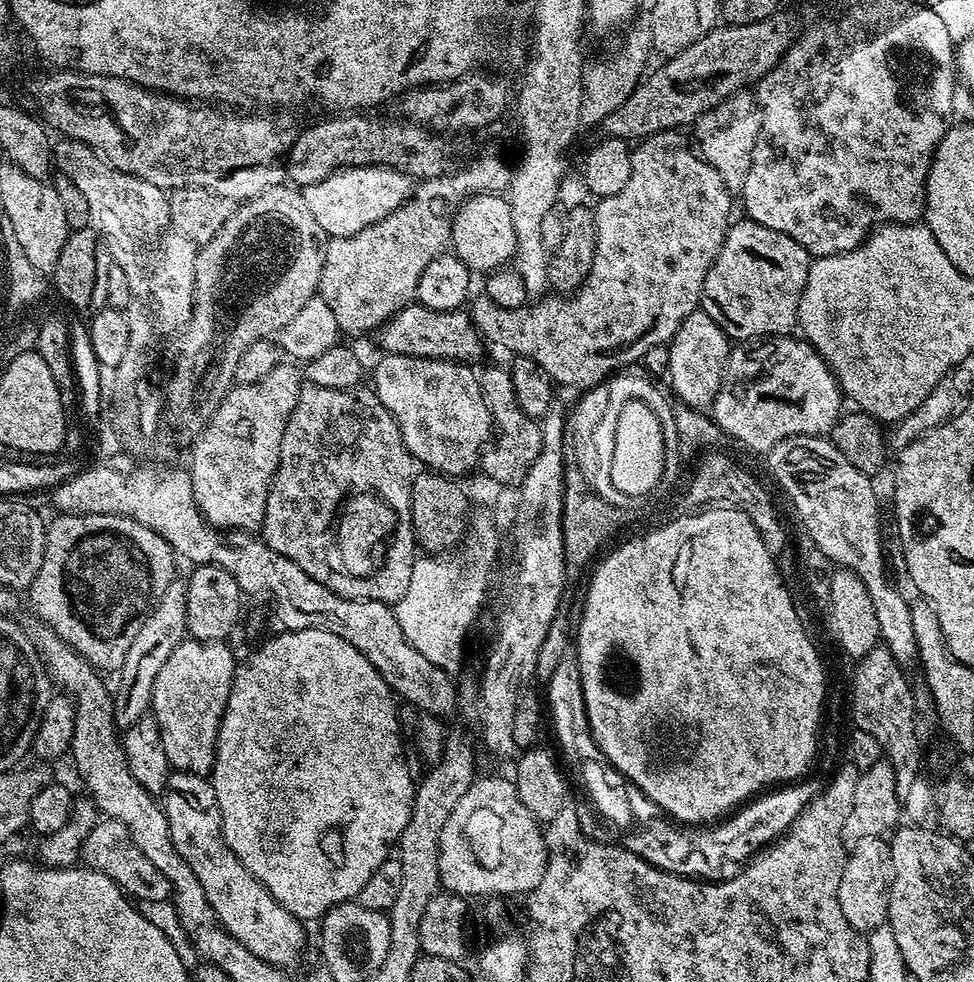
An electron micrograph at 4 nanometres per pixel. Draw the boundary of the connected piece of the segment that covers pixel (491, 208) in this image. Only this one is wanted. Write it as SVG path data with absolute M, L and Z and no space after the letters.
M481 192L460 205L452 223L451 251L473 273L491 274L503 269L504 264L516 254L514 225L511 222L511 206L503 195Z

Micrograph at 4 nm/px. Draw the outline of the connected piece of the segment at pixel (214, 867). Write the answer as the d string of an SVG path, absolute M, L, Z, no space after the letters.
M173 771L168 777L168 787L162 796L162 807L168 819L170 834L178 854L190 866L190 870L194 870L194 878L198 878L198 882L202 882L202 890L210 902L210 906L214 906L214 914L218 914L224 929L234 938L238 938L238 942L242 942L242 946L246 946L246 950L250 950L250 954L258 954L258 958L262 958L268 964L289 966L288 964L294 963L304 952L305 925L297 916L290 914L290 910L282 907L268 893L266 886L262 886L262 882L258 882L258 878L254 878L250 874L250 870L246 870L246 866L242 866L242 862L234 854L234 850L230 850L224 832L220 829L222 814L211 779L195 776L189 772Z

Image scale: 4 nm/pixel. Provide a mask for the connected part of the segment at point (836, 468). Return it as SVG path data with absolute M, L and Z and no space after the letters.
M788 436L778 442L766 454L768 466L788 494L803 526L812 538L811 543L823 553L825 559L837 567L846 568L862 578L862 586L874 602L874 614L878 614L878 630L883 647L894 654L901 662L915 661L919 657L918 642L914 640L914 622L910 618L912 604L888 577L888 568L884 565L884 544L880 541L880 504L876 501L876 488L869 473L858 470L836 446L831 439L815 436Z

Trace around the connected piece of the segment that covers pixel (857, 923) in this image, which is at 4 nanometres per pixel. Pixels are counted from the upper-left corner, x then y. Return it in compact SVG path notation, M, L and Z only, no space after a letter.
M884 836L862 838L851 845L847 853L842 882L838 882L838 906L842 906L842 918L865 934L888 922L888 903L892 889L892 849Z

